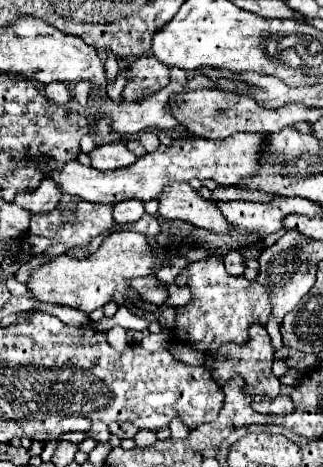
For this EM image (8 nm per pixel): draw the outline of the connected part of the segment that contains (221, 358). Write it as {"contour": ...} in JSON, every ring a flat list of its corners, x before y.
{"contour":[[252,323,252,327,248,329,250,337,246,343,238,345,238,343,226,343,222,347,218,347,216,351,206,351,206,363,204,367,212,369,212,379,222,387,226,385,232,377,240,375,244,379,244,387,242,391,248,395,262,395,264,397,274,398,280,394,280,380,274,377,272,373,272,363,274,363,274,347,270,345,270,335,266,331,264,325,260,323]]}

